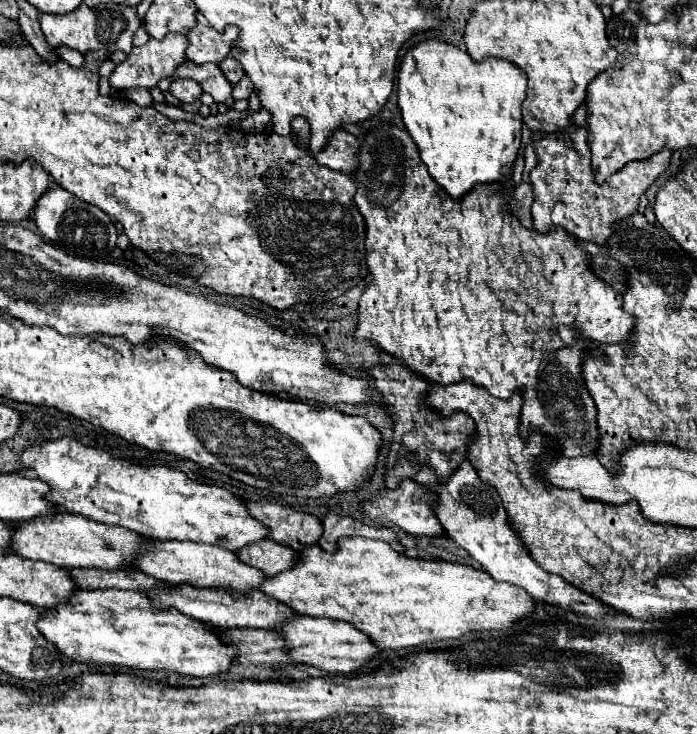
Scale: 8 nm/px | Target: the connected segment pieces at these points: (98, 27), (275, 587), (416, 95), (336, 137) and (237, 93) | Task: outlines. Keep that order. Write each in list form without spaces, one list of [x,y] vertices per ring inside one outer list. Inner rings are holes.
[[[81,3],[77,9],[65,15],[39,15],[39,23],[47,43],[53,47],[71,47],[83,55],[91,51],[105,51],[111,55],[113,51],[123,51],[123,53],[131,51],[133,47],[131,39],[133,33],[139,29],[141,19],[137,17],[135,7],[101,5],[101,11],[97,11],[95,7],[87,7],[85,3]]]
[[[341,537],[337,539],[337,549],[333,553],[323,551],[319,545],[307,545],[299,553],[301,555],[291,569],[261,583],[259,591],[281,601],[297,615],[347,621],[365,633],[379,649],[413,647],[433,639],[459,639],[469,631],[507,629],[525,615],[531,615],[535,609],[535,601],[529,599],[525,591],[511,583],[497,583],[485,571],[439,559],[411,559],[379,539]]]
[[[437,39],[423,41],[407,51],[399,67],[397,83],[403,123],[415,141],[429,175],[451,199],[459,201],[475,185],[497,185],[505,179],[503,167],[513,169],[521,149],[521,105],[525,101],[525,89],[525,71],[511,67],[503,59],[485,59],[483,63],[473,63],[465,49]]]
[[[335,131],[333,137],[329,139],[329,147],[319,153],[317,163],[333,169],[333,171],[343,171],[345,175],[351,175],[357,171],[357,155],[359,155],[359,141],[347,131]]]
[[[243,77],[237,85],[233,85],[233,99],[249,99],[249,95],[253,93],[253,87],[247,83],[247,79]]]

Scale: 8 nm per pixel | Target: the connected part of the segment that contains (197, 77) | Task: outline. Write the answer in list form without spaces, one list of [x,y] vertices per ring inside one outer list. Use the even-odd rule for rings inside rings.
[[[187,59],[175,69],[173,73],[175,79],[181,79],[181,77],[187,77],[187,79],[193,79],[201,85],[203,91],[207,91],[215,103],[225,103],[231,99],[231,83],[225,79],[223,71],[219,69],[219,65],[215,63],[205,63],[205,65],[195,65],[195,63],[189,63]]]

